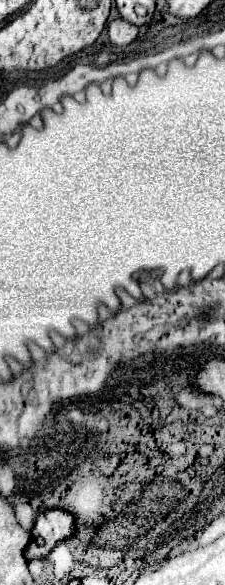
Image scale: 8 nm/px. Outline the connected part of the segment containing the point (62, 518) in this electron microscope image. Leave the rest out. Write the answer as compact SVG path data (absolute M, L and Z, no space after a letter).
M59 508L39 512L31 530L31 542L25 548L25 558L45 558L59 540L69 538L73 532L75 520L69 512Z

